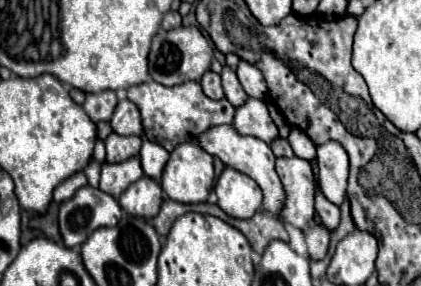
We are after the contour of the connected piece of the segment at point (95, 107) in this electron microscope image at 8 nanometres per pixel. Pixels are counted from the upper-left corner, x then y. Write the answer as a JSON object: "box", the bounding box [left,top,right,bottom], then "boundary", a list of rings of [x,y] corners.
{"box":[82,91,118,123],"boundary":[[[102,91],[102,93],[88,93],[82,107],[86,115],[94,123],[98,123],[98,121],[110,121],[116,105],[118,105],[116,91]]]}

